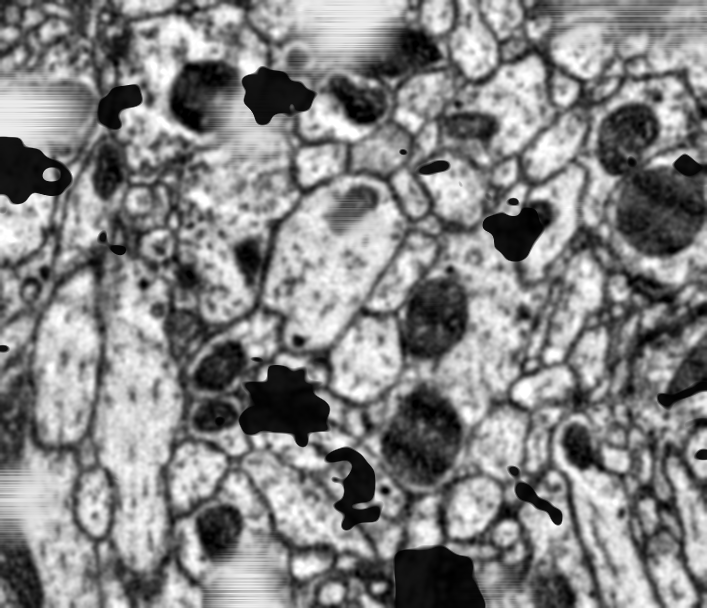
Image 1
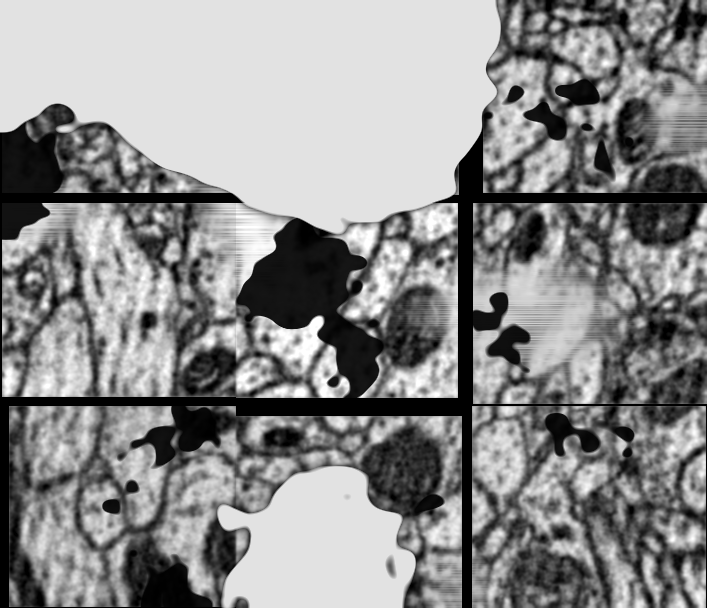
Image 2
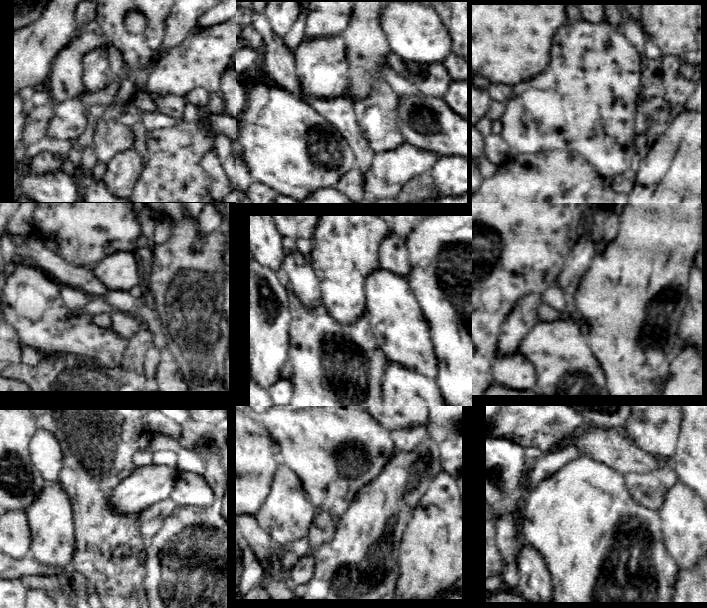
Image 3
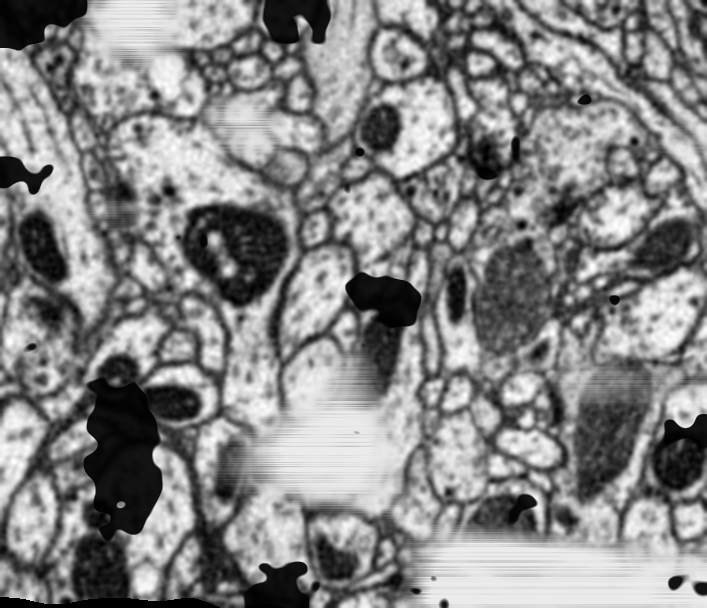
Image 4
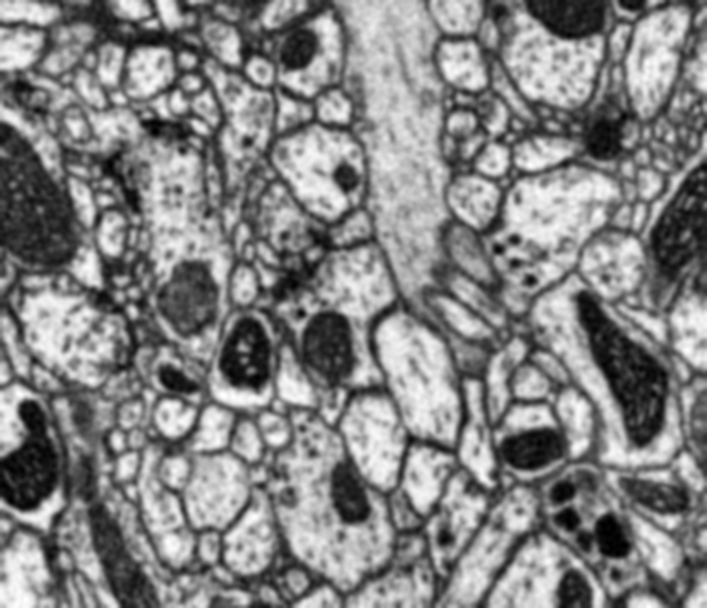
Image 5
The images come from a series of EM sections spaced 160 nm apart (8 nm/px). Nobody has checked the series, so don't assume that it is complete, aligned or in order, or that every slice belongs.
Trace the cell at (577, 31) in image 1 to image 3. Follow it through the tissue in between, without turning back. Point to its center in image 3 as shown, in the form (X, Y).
(199, 61)

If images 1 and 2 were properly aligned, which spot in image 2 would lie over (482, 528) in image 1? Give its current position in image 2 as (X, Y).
(481, 528)

